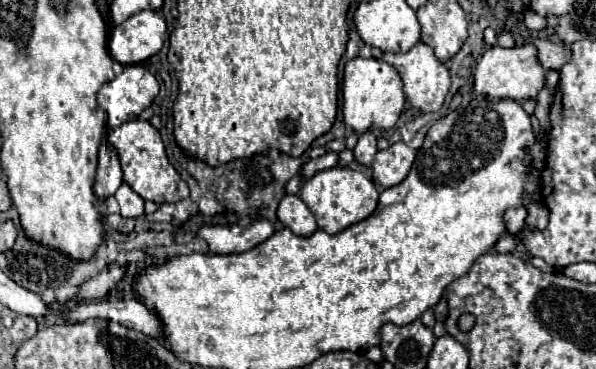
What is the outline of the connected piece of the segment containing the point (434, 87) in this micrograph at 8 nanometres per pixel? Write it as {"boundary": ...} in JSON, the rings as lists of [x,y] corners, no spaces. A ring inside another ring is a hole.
{"boundary":[[[418,43],[406,53],[384,53],[382,61],[396,67],[398,73],[402,75],[404,93],[406,93],[406,99],[412,103],[412,107],[430,113],[430,111],[438,111],[444,105],[446,93],[450,89],[450,71],[448,71],[446,63],[436,59],[432,47],[428,47],[426,43]]]}

